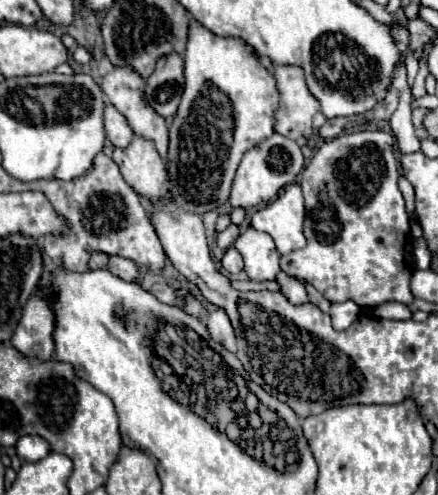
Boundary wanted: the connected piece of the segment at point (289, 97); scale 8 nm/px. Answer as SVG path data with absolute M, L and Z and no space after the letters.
M278 66L272 70L280 92L278 110L274 110L274 132L298 140L312 134L312 116L320 110L304 82L304 72L298 66Z

